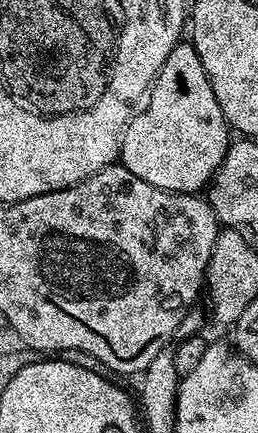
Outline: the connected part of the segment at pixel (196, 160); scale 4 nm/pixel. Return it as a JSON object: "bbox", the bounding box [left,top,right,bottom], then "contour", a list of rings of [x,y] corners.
{"bbox":[121,40,232,194],"contour":[[[179,40],[168,52],[168,60],[154,77],[145,106],[146,110],[139,109],[122,131],[121,166],[156,188],[177,194],[205,191],[230,149],[232,130],[224,112],[220,112],[220,104],[216,104],[216,92],[212,92],[208,72],[200,64],[193,41]]]}

